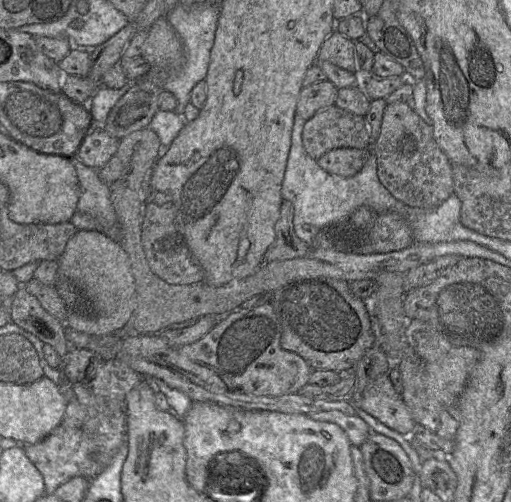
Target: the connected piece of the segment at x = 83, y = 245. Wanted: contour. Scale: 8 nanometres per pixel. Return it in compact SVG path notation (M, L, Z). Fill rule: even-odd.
M77 230L58 262L58 274L77 285L92 304L92 314L69 311L64 321L67 327L86 334L111 334L129 322L136 305L136 288L129 256L119 241L101 231Z

